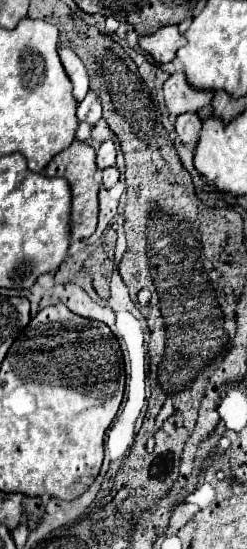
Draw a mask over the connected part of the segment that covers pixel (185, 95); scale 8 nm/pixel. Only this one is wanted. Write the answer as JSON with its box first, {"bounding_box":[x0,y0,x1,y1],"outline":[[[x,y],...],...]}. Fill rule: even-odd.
{"bounding_box":[163,72,213,118],"outline":[[[175,72],[165,84],[163,84],[163,96],[165,96],[165,106],[171,118],[177,118],[179,114],[185,112],[199,112],[203,106],[211,104],[213,92],[205,90],[193,90],[183,72]]]}

